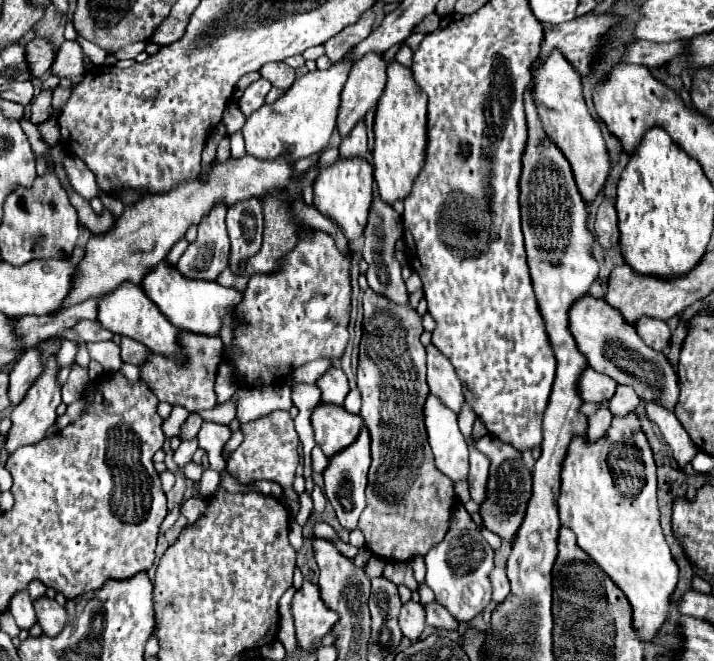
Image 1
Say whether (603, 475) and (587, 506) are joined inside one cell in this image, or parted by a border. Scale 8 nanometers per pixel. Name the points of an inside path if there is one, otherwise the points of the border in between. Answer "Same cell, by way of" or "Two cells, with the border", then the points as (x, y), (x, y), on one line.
Same cell, by way of (594, 504)

